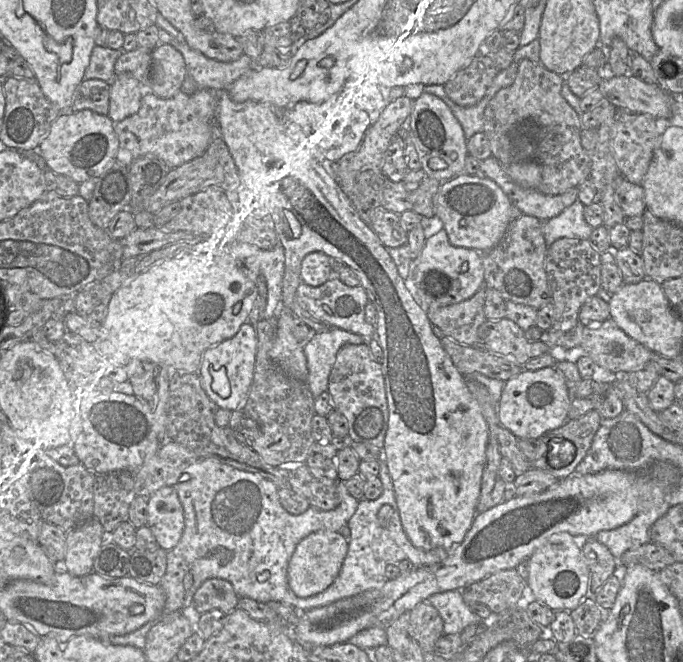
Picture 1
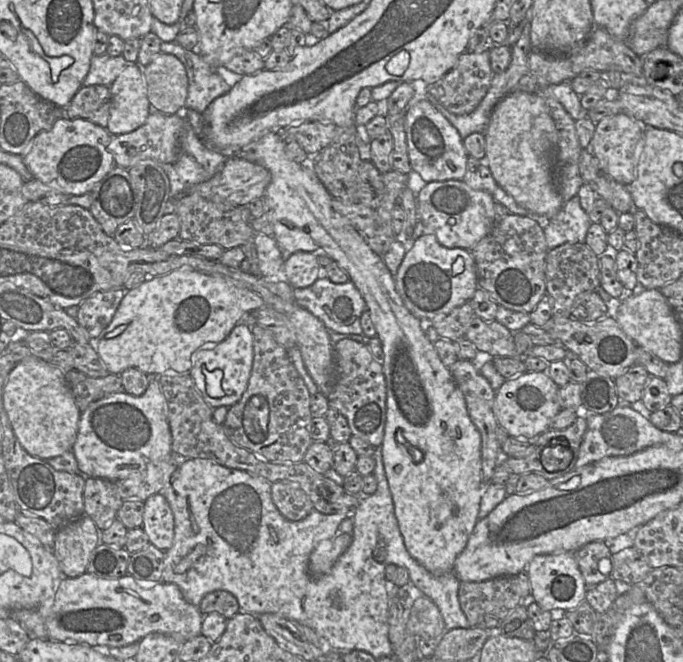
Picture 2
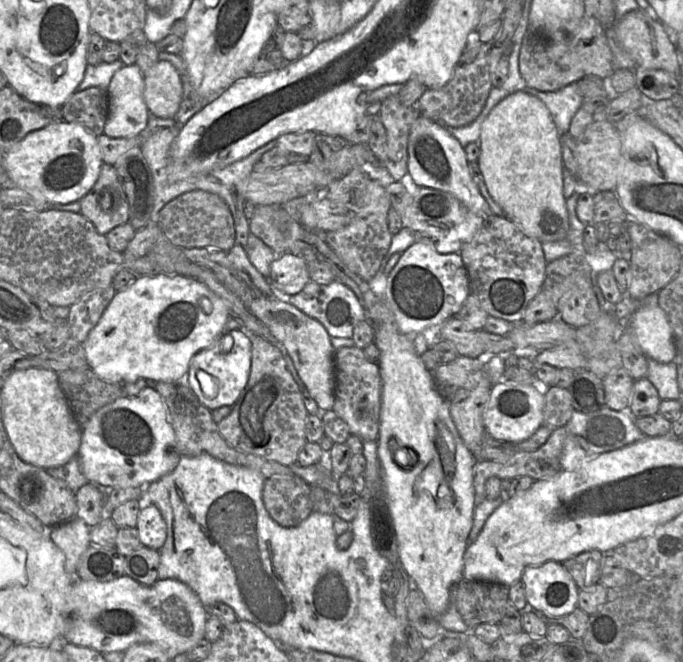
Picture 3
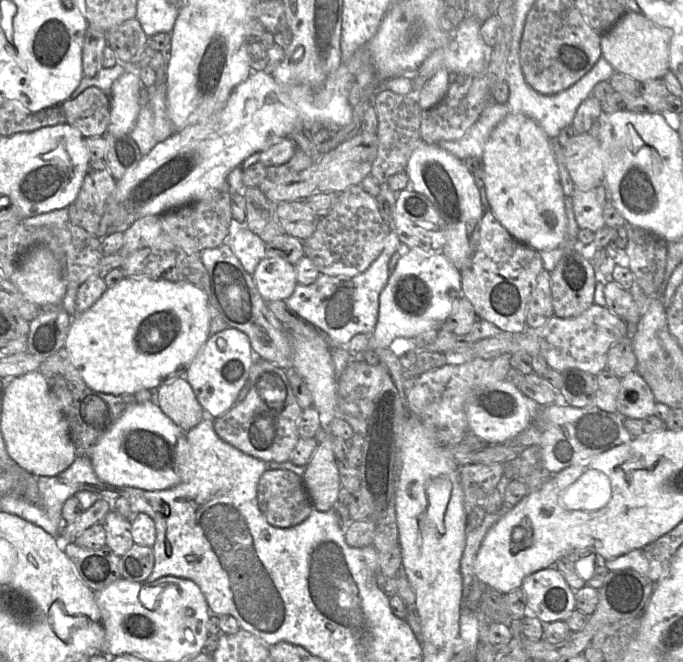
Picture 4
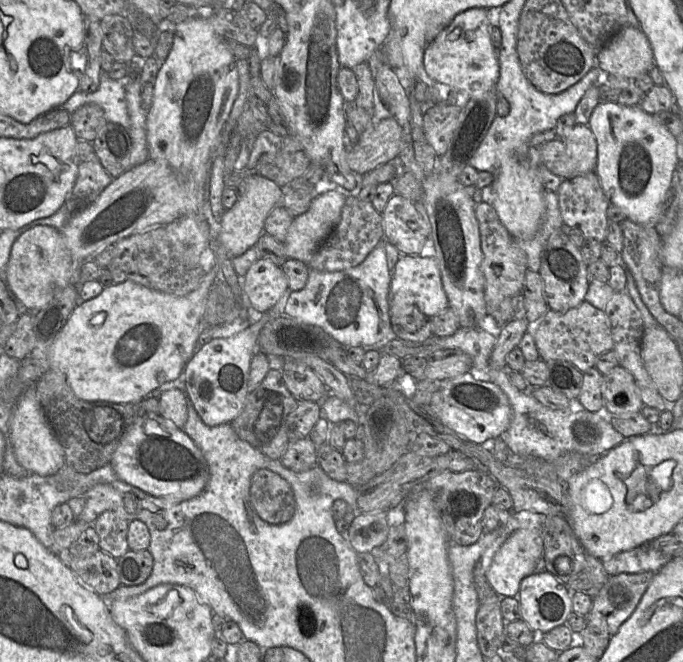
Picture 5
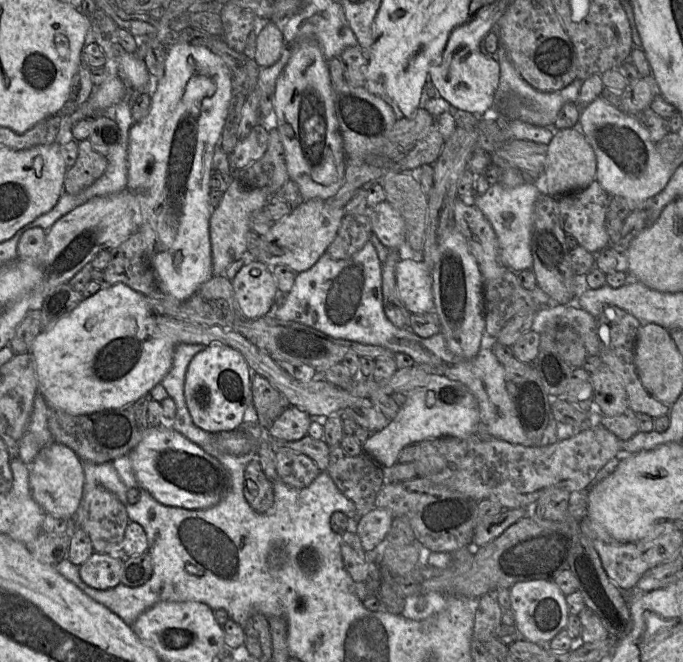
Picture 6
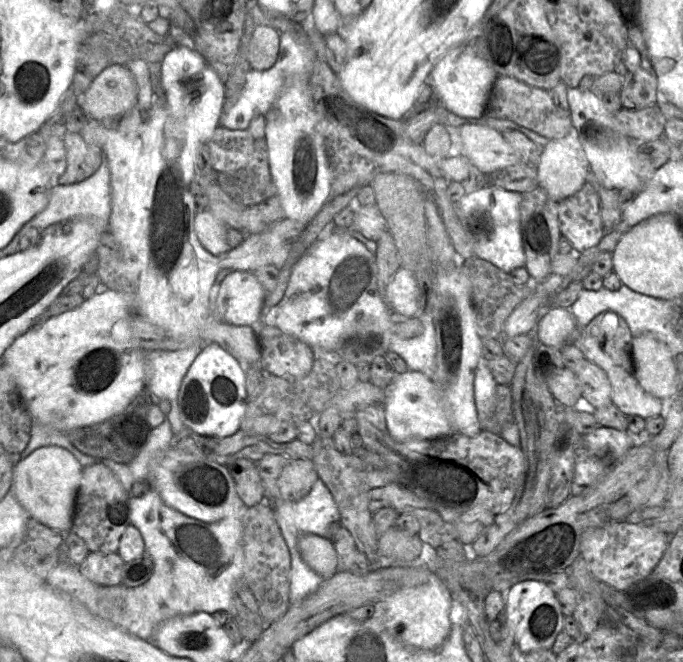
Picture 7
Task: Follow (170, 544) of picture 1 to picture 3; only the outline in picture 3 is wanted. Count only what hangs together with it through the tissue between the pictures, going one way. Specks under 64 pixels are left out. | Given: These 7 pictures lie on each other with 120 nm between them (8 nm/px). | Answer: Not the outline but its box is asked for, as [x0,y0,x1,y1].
[136,505,167,551]

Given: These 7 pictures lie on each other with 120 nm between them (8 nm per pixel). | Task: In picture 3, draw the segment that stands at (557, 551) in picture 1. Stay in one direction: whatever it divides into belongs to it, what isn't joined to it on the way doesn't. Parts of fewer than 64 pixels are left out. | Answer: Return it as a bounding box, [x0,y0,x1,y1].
[521,561,579,617]

